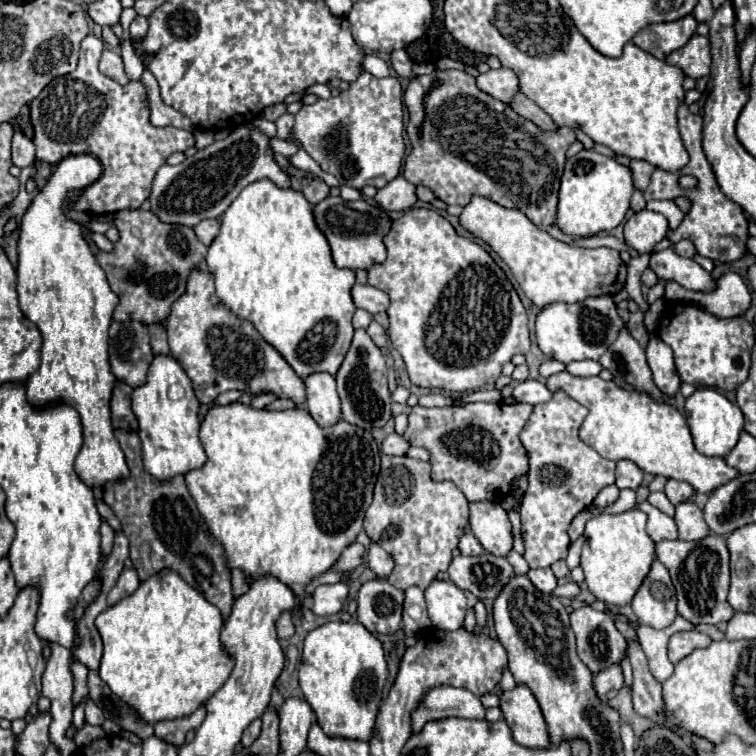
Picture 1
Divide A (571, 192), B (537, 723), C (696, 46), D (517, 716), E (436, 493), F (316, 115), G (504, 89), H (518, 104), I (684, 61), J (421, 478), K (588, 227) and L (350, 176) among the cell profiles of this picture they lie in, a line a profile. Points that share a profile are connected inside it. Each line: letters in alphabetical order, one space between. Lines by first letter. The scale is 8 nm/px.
A K
B D
C I
E J
F L
G
H

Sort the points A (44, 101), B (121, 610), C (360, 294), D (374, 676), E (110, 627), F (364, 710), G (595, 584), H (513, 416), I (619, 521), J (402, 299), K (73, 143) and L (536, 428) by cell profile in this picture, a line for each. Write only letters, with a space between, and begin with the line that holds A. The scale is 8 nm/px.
A K
B E
C
D F
G I
H
J
L

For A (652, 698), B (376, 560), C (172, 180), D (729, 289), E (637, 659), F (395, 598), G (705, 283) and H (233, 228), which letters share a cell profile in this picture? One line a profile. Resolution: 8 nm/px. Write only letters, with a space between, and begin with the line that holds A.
A E
B
C
D
F
G
H

